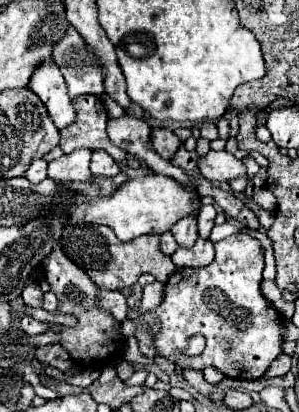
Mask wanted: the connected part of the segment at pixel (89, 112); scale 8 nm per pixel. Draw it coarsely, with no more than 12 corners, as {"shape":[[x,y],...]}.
{"shape":[[75,97],[77,117],[61,131],[59,147],[103,149],[117,163],[127,157],[107,137],[103,101]]}

